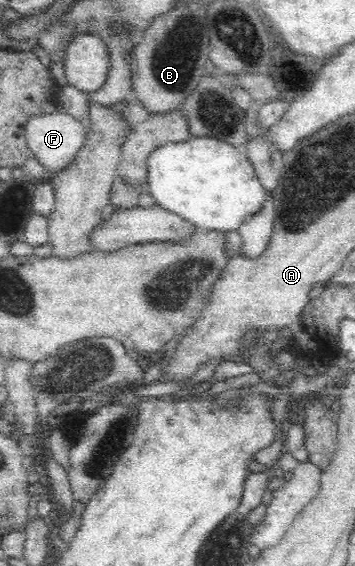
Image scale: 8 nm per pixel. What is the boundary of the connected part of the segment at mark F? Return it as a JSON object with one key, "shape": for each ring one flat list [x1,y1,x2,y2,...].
{"shape":[[65,111,33,117,26,129,27,140,34,156,53,172,69,167,69,164,75,160,77,154,85,146,89,134,79,118]]}

